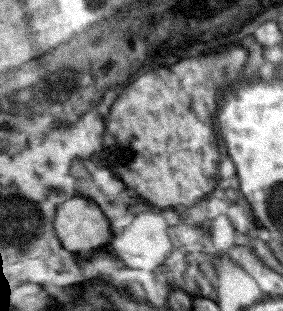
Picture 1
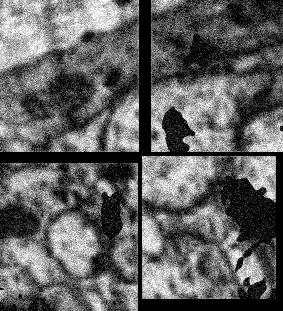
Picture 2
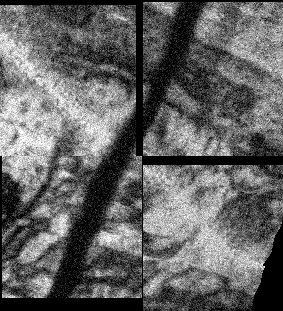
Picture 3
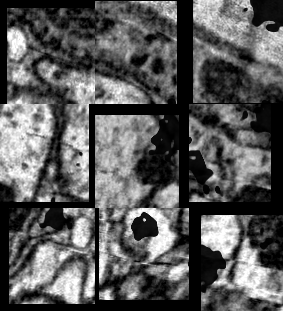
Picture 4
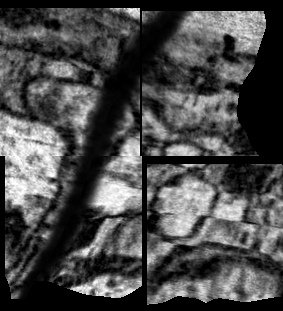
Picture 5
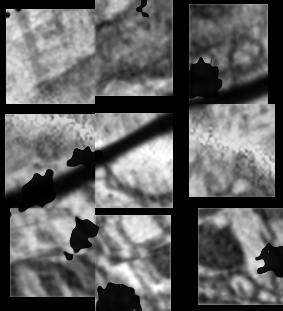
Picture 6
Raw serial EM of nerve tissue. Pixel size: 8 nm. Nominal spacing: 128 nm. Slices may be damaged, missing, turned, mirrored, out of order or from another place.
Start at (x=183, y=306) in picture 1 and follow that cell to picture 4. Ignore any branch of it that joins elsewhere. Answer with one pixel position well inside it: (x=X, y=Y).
(x=129, y=289)

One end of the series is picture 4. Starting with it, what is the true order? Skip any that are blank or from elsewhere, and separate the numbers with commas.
4, 1, 3, 2, 6, 5

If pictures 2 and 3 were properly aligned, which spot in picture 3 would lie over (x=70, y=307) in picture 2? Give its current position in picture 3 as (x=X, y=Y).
(x=165, y=289)

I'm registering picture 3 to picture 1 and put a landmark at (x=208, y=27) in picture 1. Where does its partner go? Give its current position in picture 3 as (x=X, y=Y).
(x=78, y=38)

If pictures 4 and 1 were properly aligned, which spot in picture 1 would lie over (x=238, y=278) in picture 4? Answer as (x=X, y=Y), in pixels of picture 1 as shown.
(x=63, y=268)

